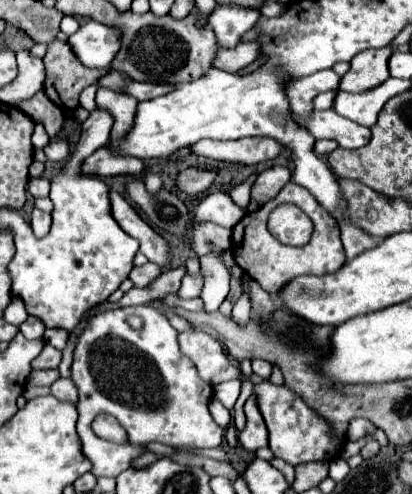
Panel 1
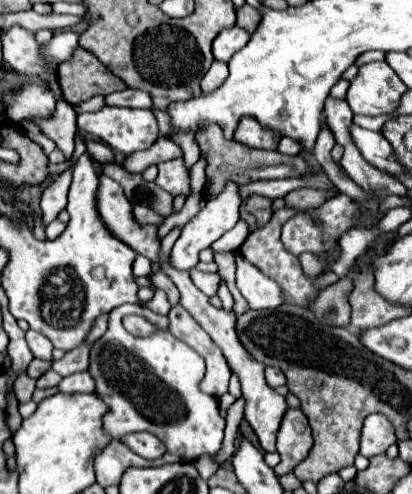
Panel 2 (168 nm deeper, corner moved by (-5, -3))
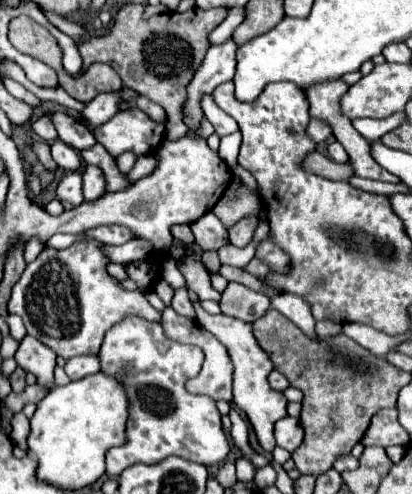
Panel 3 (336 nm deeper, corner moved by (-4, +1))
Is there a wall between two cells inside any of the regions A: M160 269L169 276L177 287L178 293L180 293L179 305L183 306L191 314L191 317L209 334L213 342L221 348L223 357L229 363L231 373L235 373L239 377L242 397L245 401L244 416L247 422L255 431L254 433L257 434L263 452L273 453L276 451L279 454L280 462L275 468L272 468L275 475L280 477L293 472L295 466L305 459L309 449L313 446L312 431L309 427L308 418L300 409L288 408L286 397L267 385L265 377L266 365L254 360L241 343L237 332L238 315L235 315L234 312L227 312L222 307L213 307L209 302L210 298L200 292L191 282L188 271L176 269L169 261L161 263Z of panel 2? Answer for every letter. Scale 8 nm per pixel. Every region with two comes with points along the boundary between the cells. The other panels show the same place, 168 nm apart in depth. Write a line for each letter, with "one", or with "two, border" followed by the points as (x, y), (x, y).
A: two, border (288, 408), (280, 421), (275, 436), (276, 450)

